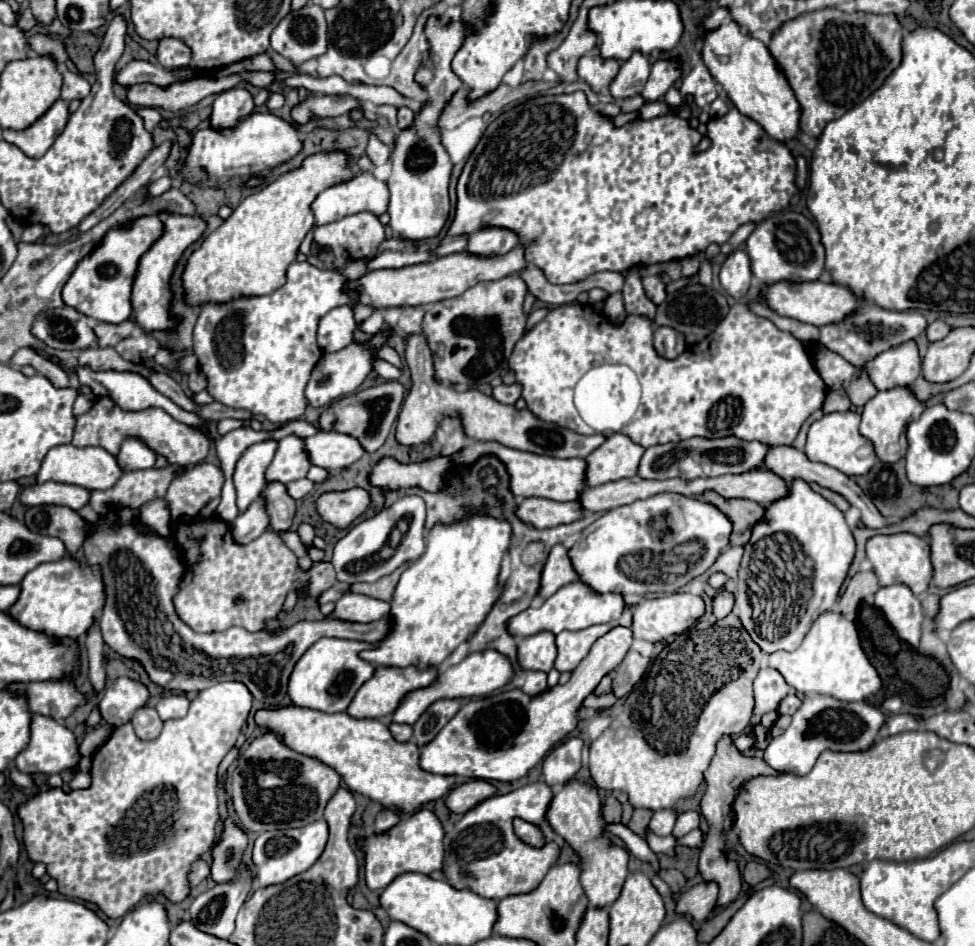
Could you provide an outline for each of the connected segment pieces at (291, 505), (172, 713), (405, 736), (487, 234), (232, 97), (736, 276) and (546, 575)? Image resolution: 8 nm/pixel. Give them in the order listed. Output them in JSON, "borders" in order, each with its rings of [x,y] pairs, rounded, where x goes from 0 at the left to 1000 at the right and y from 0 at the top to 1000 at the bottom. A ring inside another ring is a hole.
{"borders":[[[[286,508],[272,511],[272,517],[268,519],[266,527],[270,527],[274,547],[276,547],[276,559],[280,563],[296,561],[301,547],[303,547],[303,527],[294,521],[294,515]]],[[[169,735],[161,741],[159,749],[167,762],[179,760],[179,758],[190,758],[190,754],[194,749],[194,739],[186,737],[186,735]]],[[[399,764],[399,773],[407,783],[419,783],[424,777],[424,768],[415,764]]],[[[497,240],[481,251],[479,263],[481,267],[493,267],[502,272],[502,267],[520,267],[530,257],[532,251],[528,244],[518,240]]],[[[235,94],[223,100],[218,109],[216,134],[227,136],[227,132],[243,132],[247,124],[259,119],[259,103],[253,94]]],[[[762,263],[752,265],[744,278],[739,280],[739,289],[737,289],[737,297],[742,301],[742,305],[758,316],[766,310],[768,301],[770,301],[770,280],[768,280],[768,270]]],[[[569,576],[563,585],[563,591],[559,595],[557,601],[557,610],[555,610],[555,631],[565,631],[571,623],[575,623],[577,618],[582,618],[584,614],[592,612],[592,604],[588,601],[588,595],[582,587],[582,578],[577,576]]]]}

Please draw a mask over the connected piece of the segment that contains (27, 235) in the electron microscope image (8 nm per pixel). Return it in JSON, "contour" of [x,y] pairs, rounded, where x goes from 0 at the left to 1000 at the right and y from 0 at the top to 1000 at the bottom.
{"contour":[[[40,237],[28,238],[23,246],[22,255],[30,257],[41,253],[45,247],[45,240]]]}

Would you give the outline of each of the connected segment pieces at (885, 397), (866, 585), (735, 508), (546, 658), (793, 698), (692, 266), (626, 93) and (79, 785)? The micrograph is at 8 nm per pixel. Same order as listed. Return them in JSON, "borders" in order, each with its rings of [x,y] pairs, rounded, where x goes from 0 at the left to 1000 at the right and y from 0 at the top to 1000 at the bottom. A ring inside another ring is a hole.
{"borders":[[[[930,409],[902,413],[885,430],[885,443],[881,449],[881,458],[895,468],[897,479],[906,489],[918,489],[924,483],[928,483],[928,477],[930,477],[930,462],[928,462],[930,449],[934,445],[938,445],[947,437],[947,432],[949,432],[949,428],[945,424],[941,424]]],[[[895,604],[889,606],[879,606],[873,610],[867,627],[863,629],[861,637],[858,637],[858,646],[869,650],[869,648],[877,648],[879,642],[893,629],[897,629],[902,623],[902,614],[899,608]]],[[[723,519],[721,527],[729,534],[735,534],[752,551],[750,576],[760,576],[760,578],[766,576],[772,557],[776,553],[781,553],[783,544],[785,544],[785,536],[776,534],[774,530],[768,530],[768,527],[744,527],[731,519]],[[770,549],[772,549],[772,555],[770,555]]],[[[557,667],[545,673],[532,673],[530,684],[532,684],[532,701],[536,707],[551,707],[559,711],[567,707],[571,695],[571,682],[567,669]]],[[[811,733],[811,735],[807,735],[807,737],[799,743],[797,754],[799,754],[799,756],[813,756],[813,754],[817,752],[817,745],[822,745],[822,741],[819,741],[819,737],[817,737],[815,733]]],[[[705,272],[705,274],[701,274],[701,278],[698,278],[698,293],[709,293],[709,291],[713,291],[717,286],[717,276],[715,276],[715,272]]],[[[649,56],[643,64],[637,67],[637,73],[625,92],[627,100],[631,105],[643,105],[657,98],[657,94],[664,88],[666,75],[668,75],[668,69],[664,60],[659,56]]],[[[79,815],[77,821],[71,828],[71,834],[79,836],[79,834],[89,834],[91,830],[93,830],[93,819],[91,817],[85,817],[85,815]]]]}

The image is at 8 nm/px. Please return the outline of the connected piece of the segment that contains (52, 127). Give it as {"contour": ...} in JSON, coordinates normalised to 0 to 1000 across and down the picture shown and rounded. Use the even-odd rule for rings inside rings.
{"contour":[[[61,105],[30,136],[24,138],[7,136],[3,138],[3,147],[17,153],[28,166],[42,166],[54,153],[58,143],[67,136],[69,128],[71,128],[71,113]]]}

